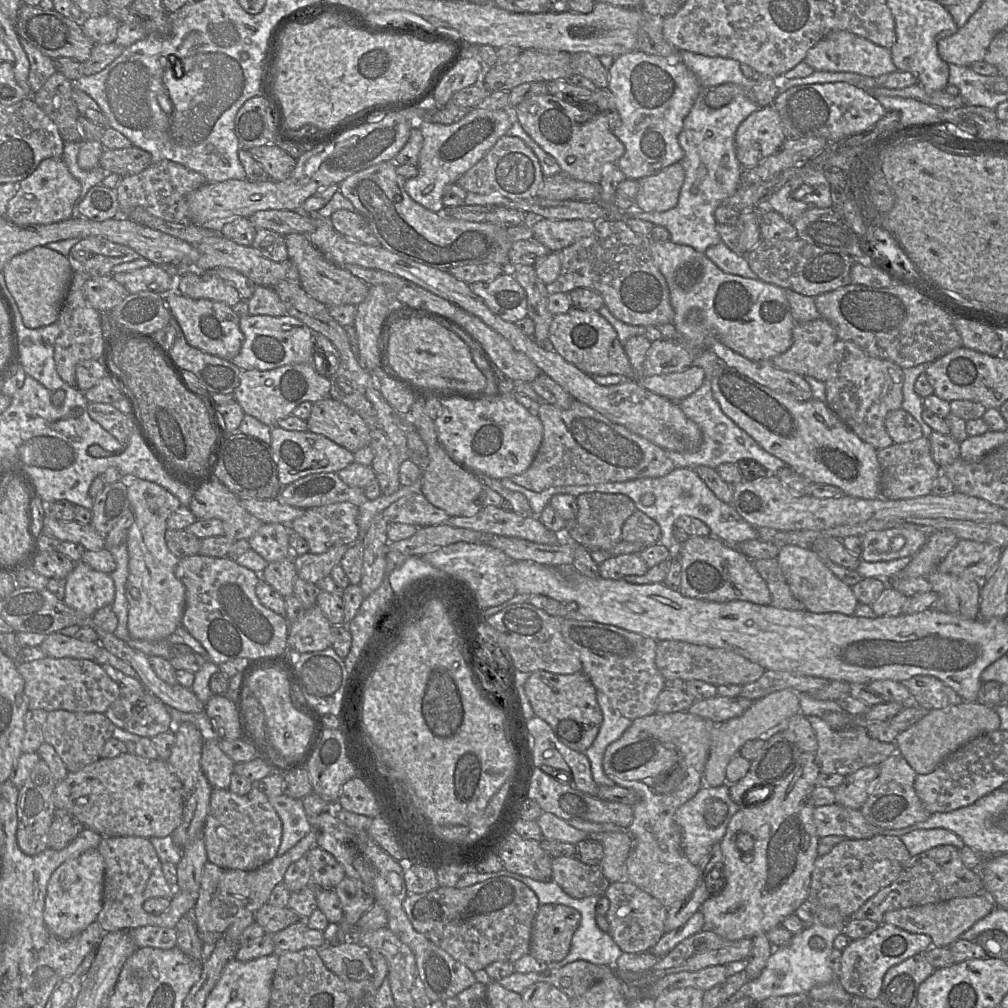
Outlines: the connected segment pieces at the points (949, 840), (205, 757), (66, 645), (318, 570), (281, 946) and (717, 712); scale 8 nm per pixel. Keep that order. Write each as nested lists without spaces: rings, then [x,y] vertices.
[[[943,828],[914,830],[902,835],[900,839],[911,856],[941,845],[951,845],[957,849],[965,846],[956,834]]]
[[[206,736],[200,764],[212,788],[229,790],[235,763],[220,749],[218,736]]]
[[[54,632],[47,635],[39,647],[47,657],[94,660],[102,646],[99,642],[81,641]]]
[[[335,545],[322,554],[308,552],[295,556],[294,565],[298,577],[316,585],[320,580],[330,575],[335,565],[340,565],[343,555],[352,545]]]
[[[300,920],[272,935],[275,954],[296,952],[304,948],[321,948],[325,943],[324,934],[317,929],[309,928],[307,920]]]
[[[717,695],[704,700],[695,700],[687,711],[719,724],[742,715],[752,703],[752,700],[741,696],[727,697]]]

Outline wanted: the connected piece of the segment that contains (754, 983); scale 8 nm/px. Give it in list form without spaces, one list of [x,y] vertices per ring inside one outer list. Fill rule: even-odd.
[[[814,923],[809,928],[793,935],[788,945],[780,948],[773,947],[760,977],[747,981],[729,1001],[747,997],[759,1003],[770,997],[808,994],[816,986],[833,982],[834,974],[828,965],[828,958],[834,949],[834,940],[842,933],[843,927],[844,924],[828,927]]]

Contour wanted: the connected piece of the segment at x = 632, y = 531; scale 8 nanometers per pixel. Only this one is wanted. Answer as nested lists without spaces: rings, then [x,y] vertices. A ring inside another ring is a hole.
[[[638,509],[625,521],[621,533],[622,540],[641,543],[644,547],[658,543],[660,536],[658,523]]]

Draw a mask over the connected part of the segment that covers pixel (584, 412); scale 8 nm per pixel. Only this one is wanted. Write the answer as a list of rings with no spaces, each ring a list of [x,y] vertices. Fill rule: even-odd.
[[[574,400],[568,409],[561,409],[542,401],[537,417],[543,426],[543,438],[539,450],[531,466],[525,472],[509,478],[513,483],[533,492],[541,492],[555,486],[594,485],[625,482],[640,478],[658,478],[671,473],[675,469],[675,465],[667,457],[664,449],[633,433],[626,427],[611,422],[577,400]]]

